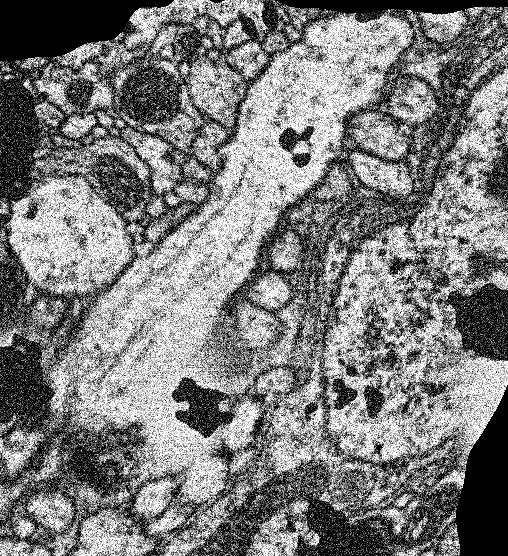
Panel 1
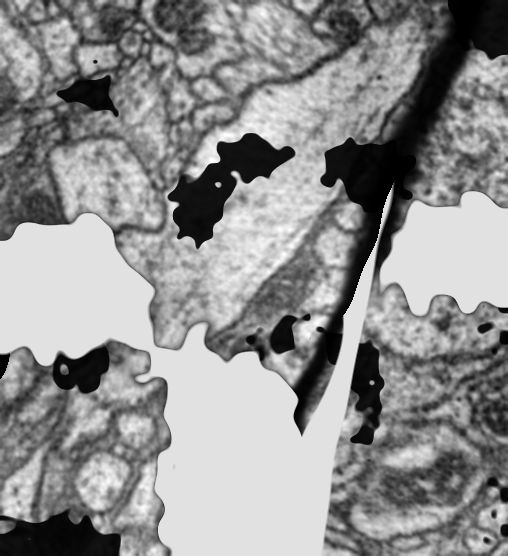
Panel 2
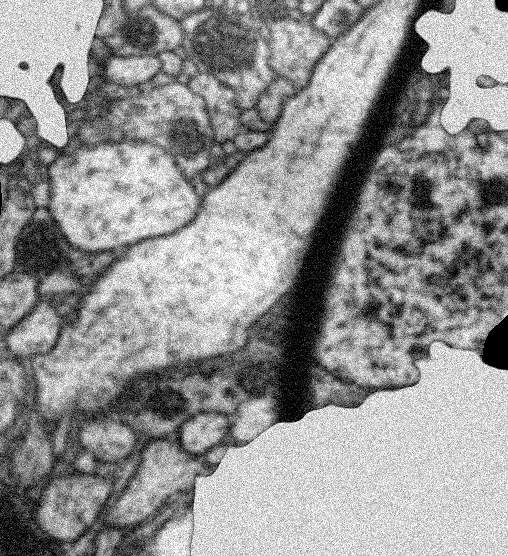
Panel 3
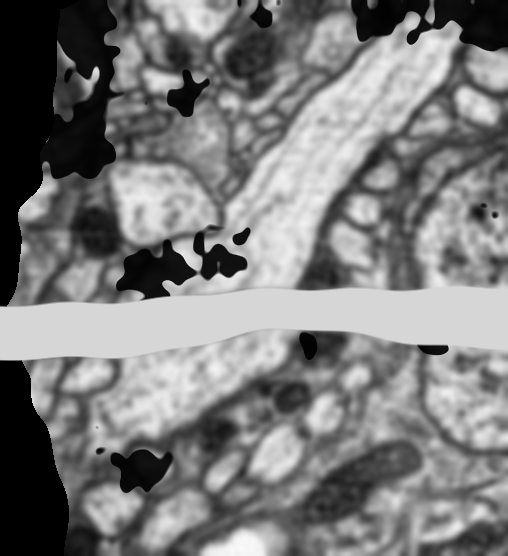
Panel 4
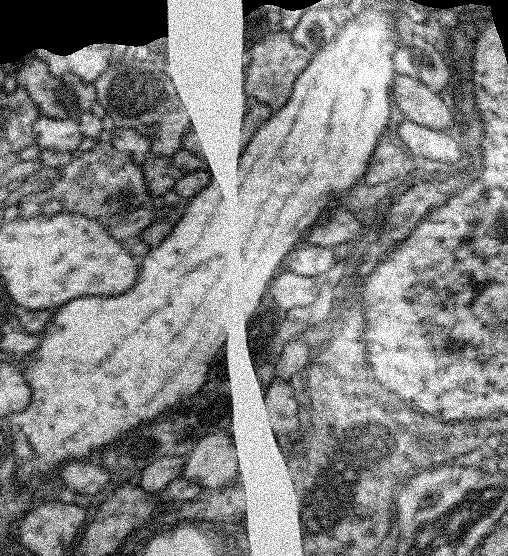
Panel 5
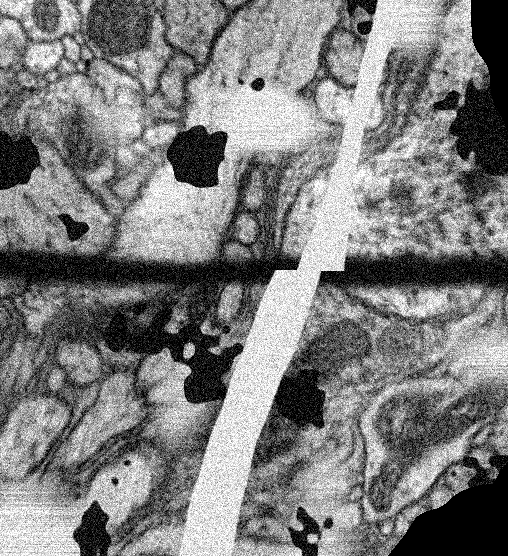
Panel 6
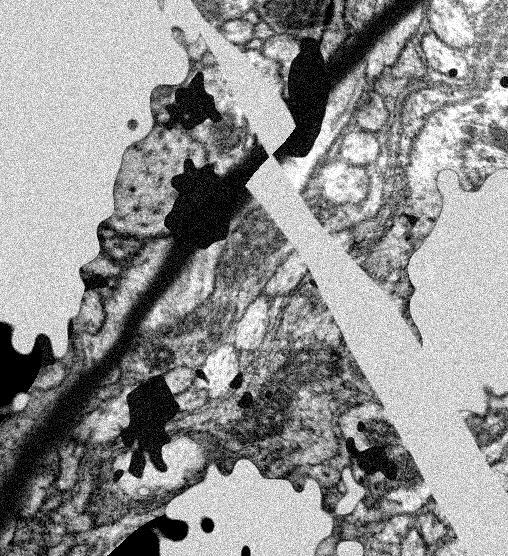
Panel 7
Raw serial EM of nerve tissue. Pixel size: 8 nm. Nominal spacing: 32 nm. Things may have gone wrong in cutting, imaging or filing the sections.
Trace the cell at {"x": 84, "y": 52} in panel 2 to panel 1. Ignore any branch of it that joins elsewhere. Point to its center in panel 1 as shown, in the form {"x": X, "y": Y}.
{"x": 78, "y": 125}

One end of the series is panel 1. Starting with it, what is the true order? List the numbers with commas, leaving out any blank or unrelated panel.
1, 6, 3, 7, 5, 4, 2

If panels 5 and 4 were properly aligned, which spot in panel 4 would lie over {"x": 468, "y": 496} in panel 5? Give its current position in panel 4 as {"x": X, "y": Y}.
{"x": 477, "y": 528}

